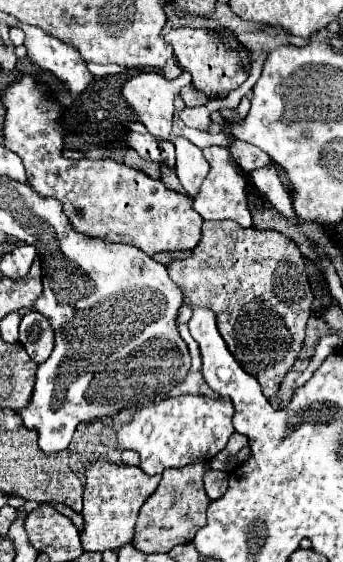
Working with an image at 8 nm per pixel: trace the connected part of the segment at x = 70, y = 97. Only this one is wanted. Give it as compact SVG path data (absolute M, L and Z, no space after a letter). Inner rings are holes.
M23 24L23 32L29 58L43 70L55 74L67 86L69 92L61 94L59 102L63 106L69 106L77 98L77 94L81 94L93 80L93 74L87 70L85 60L71 44L61 42L41 28Z

